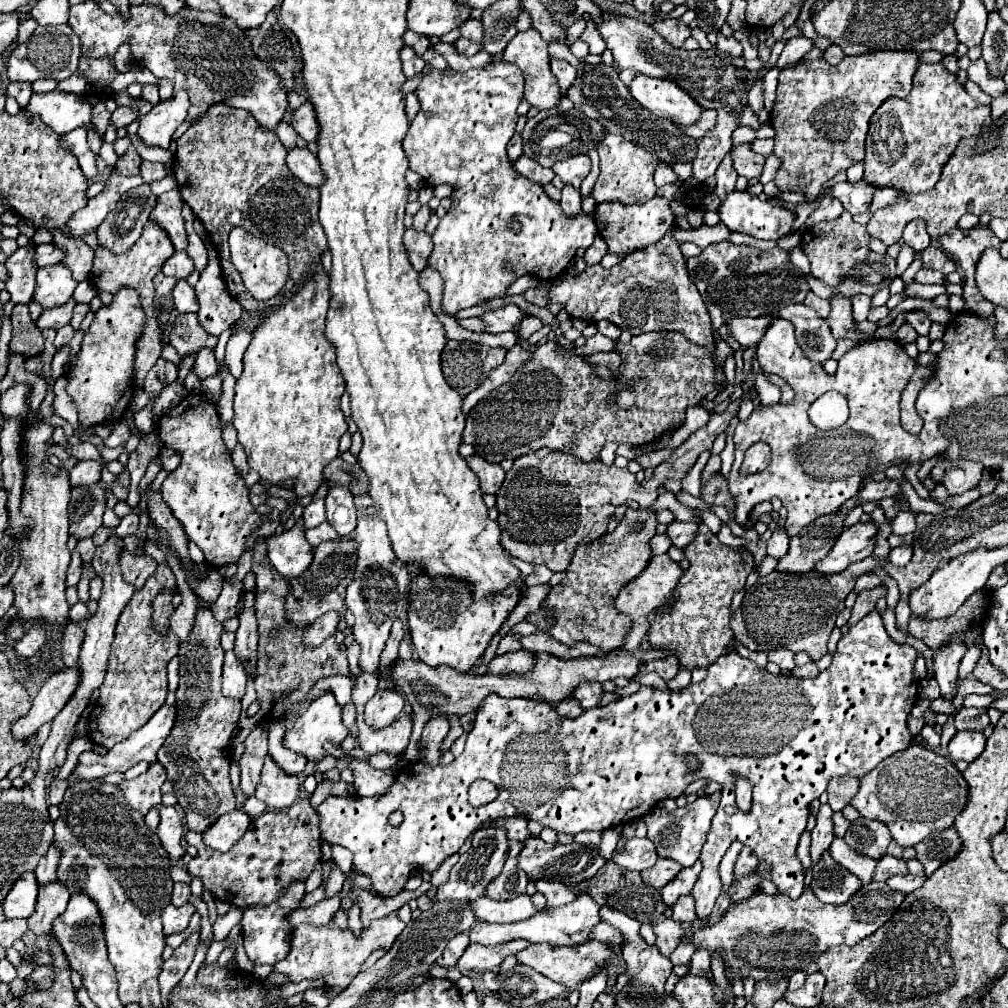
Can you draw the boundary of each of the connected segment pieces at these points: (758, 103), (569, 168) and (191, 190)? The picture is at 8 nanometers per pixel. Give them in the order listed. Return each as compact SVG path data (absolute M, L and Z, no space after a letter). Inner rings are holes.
M759 80L759 84L753 86L751 92L749 92L749 108L751 108L755 114L757 114L759 110L763 110L763 90L761 90L761 86L763 86L763 80Z
M573 156L553 166L553 172L563 180L563 184L571 184L573 188L579 188L589 170L591 170L589 156Z
M215 104L207 114L177 140L177 154L173 160L173 176L185 204L191 206L195 216L203 222L211 242L215 244L227 288L233 298L247 312L275 308L279 302L291 298L293 288L301 282L303 274L315 266L321 252L327 250L327 236L319 222L317 188L305 186L285 164L287 150L279 138L265 130L251 112ZM241 226L253 236L279 246L289 258L289 278L283 288L281 300L259 302L255 300L237 276L229 262L227 236L231 228Z

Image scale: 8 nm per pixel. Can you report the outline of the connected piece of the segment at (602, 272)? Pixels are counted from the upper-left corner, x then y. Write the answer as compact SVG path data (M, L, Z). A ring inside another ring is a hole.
M667 232L651 250L631 252L625 260L611 270L587 266L585 272L571 276L561 274L551 286L551 302L565 304L565 310L573 318L585 322L609 320L621 330L629 330L633 336L643 332L683 332L693 344L705 346L713 356L711 320L697 288L687 276L685 258L675 242L673 234Z

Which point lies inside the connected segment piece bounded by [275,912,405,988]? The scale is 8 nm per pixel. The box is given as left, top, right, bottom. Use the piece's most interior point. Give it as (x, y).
(335, 955)

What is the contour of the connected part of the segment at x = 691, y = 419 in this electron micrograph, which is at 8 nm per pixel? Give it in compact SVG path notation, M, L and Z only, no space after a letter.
M700 405L689 407L686 410L685 415L686 418L684 425L674 433L668 446L660 449L664 449L666 447L675 449L679 447L693 432L705 426L711 416L709 411Z

